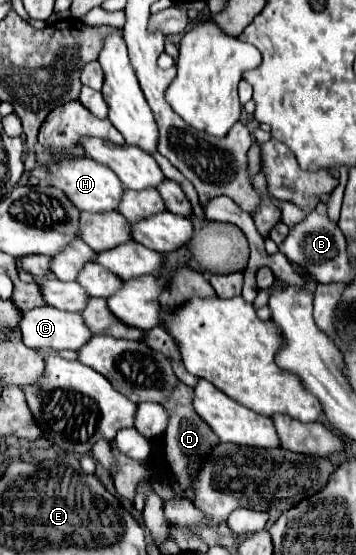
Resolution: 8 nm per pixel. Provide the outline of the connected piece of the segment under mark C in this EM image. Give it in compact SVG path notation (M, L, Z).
M51 306L21 312L17 328L23 344L35 350L79 350L93 336L79 314Z

